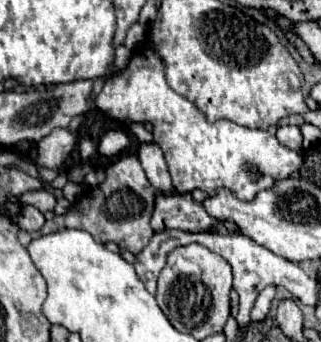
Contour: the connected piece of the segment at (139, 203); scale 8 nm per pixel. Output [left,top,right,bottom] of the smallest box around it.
[65,156,155,254]

